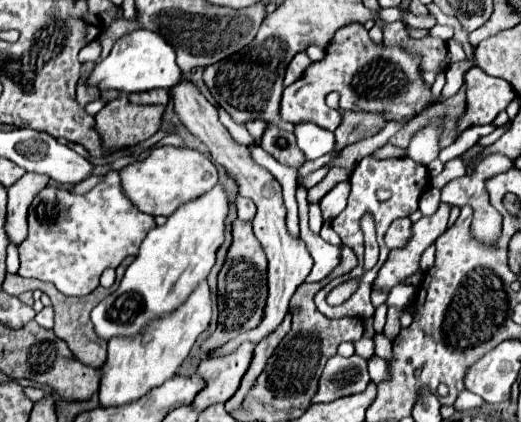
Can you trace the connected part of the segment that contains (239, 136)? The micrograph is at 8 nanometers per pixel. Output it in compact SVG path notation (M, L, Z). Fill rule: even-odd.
M219 107L219 119L221 119L221 123L227 127L227 131L229 131L239 143L243 143L243 145L251 145L251 143L255 143L253 137L247 133L247 129L245 129L243 125L237 125L237 123L231 119L231 115L229 115L223 107Z

